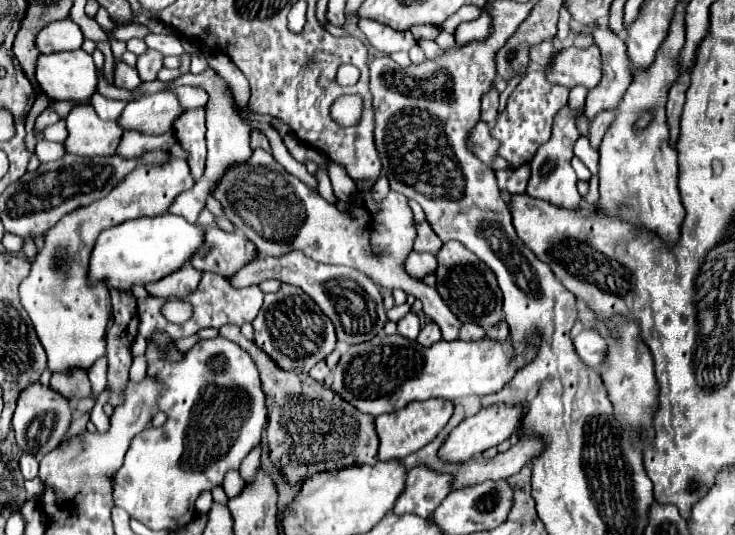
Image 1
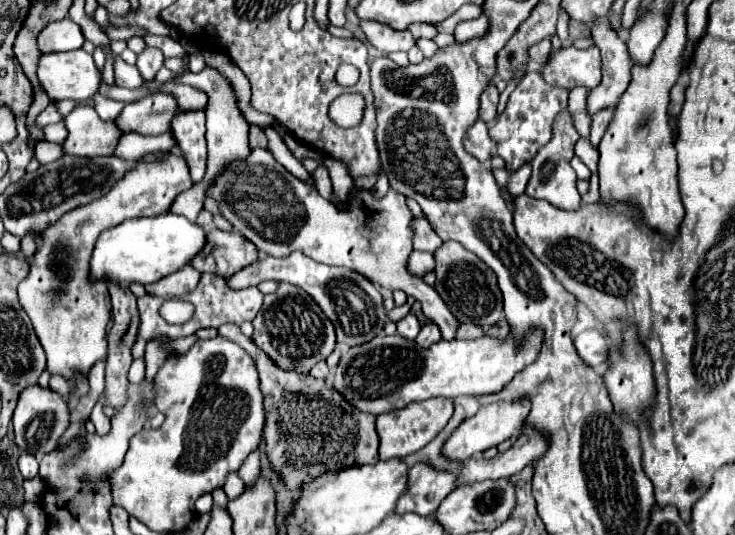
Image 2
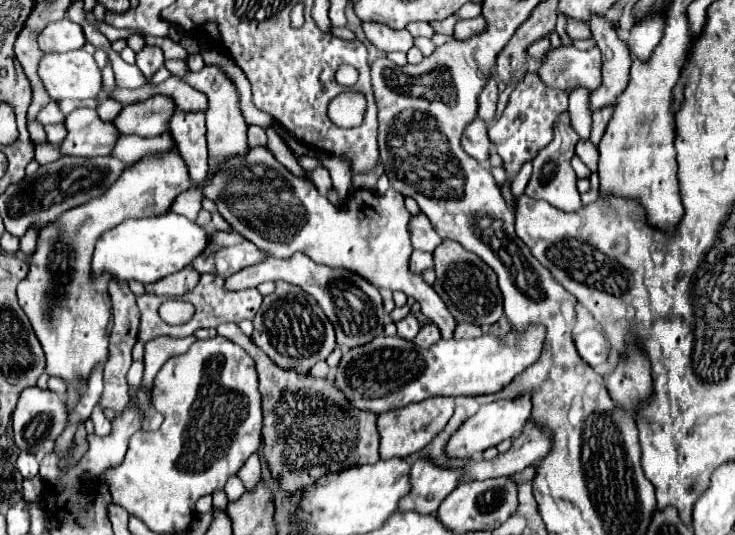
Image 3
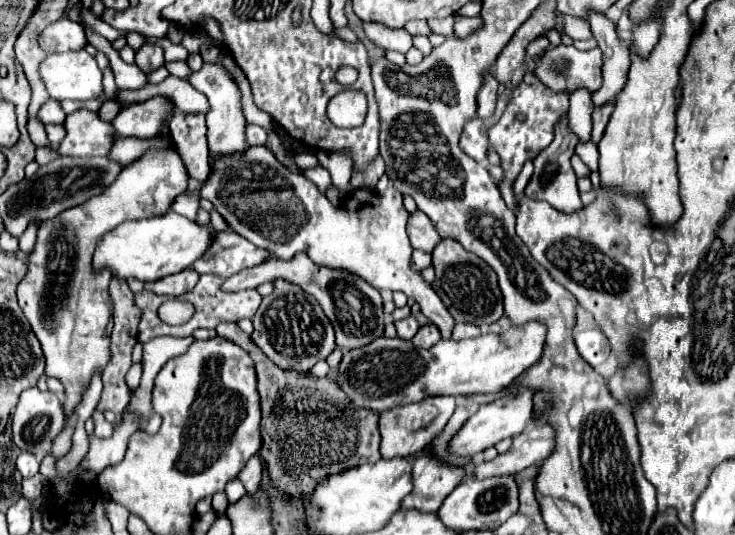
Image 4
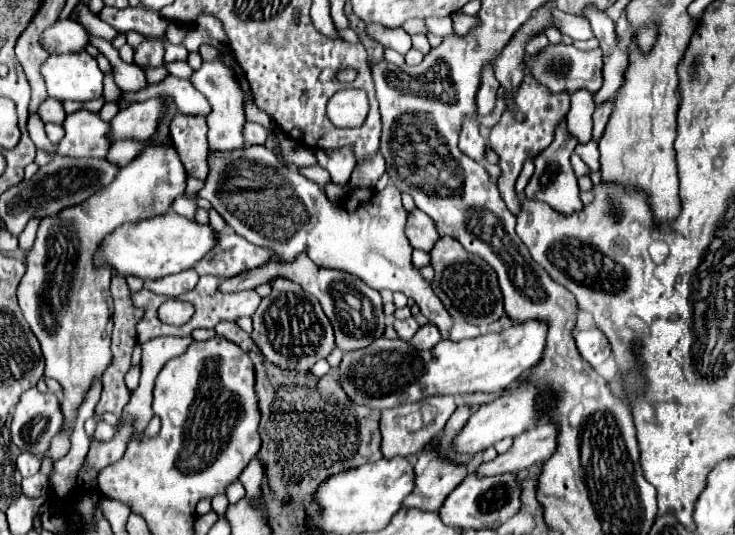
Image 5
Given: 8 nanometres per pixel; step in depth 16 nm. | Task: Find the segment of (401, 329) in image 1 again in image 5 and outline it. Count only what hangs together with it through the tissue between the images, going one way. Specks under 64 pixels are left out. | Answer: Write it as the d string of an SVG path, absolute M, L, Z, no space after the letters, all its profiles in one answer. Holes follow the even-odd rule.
M410 316L410 318L406 318L406 320L396 320L394 322L394 328L396 328L396 332L398 332L398 338L402 338L402 340L412 340L412 336L418 332L418 322L414 320L414 316Z

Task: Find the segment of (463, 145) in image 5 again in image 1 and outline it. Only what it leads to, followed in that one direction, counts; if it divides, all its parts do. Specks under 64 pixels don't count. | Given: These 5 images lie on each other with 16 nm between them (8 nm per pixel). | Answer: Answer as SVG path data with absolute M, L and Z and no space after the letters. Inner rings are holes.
M478 122L476 128L470 134L468 140L468 148L484 162L484 164L492 164L494 156L498 154L498 144L496 138L492 138L490 134L490 126L486 122Z

